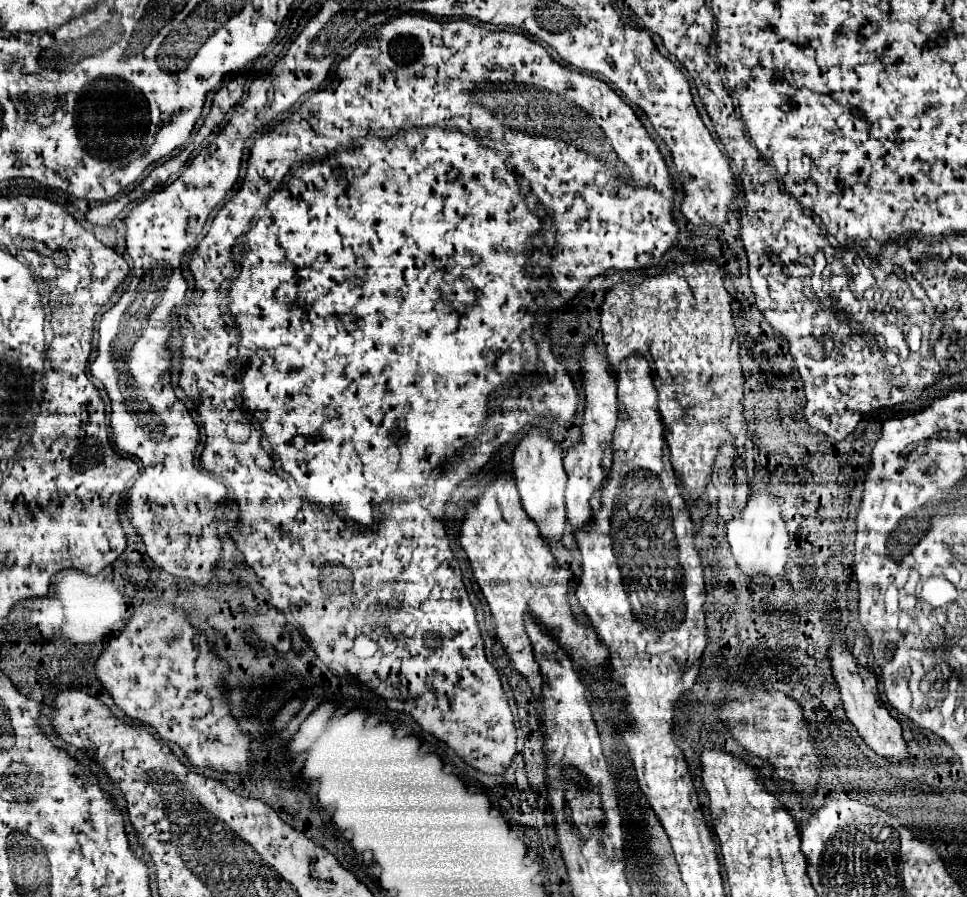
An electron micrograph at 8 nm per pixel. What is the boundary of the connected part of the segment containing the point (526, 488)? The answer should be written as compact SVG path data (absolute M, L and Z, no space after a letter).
M534 427L516 447L512 457L514 479L520 493L522 507L526 515L538 525L540 537L548 543L560 541L566 529L566 509L564 509L564 487L566 473L562 467L562 451L560 447L546 435L544 429Z

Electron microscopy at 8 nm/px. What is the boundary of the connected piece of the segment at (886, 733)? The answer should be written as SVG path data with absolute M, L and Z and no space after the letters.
M834 637L832 645L830 645L830 657L832 657L832 671L834 671L834 679L840 687L842 693L842 701L844 701L844 709L846 709L846 717L850 719L850 723L856 727L858 735L864 739L864 743L882 759L886 759L888 763L900 765L904 761L910 759L906 741L902 737L902 727L900 723L890 715L890 711L886 709L884 701L880 699L878 693L878 681L876 675L870 669L862 669L858 667L856 659L852 657L852 653L848 651L848 647L842 643L842 639Z

